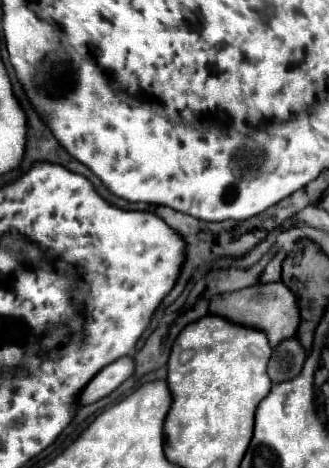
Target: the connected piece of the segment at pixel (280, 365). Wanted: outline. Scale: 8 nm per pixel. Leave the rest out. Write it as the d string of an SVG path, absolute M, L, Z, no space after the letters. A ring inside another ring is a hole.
M297 338L281 342L273 350L273 356L269 360L269 378L271 378L271 382L277 384L277 382L285 382L285 380L295 378L301 372L303 364L305 364L305 358L307 358L307 354L301 348Z

